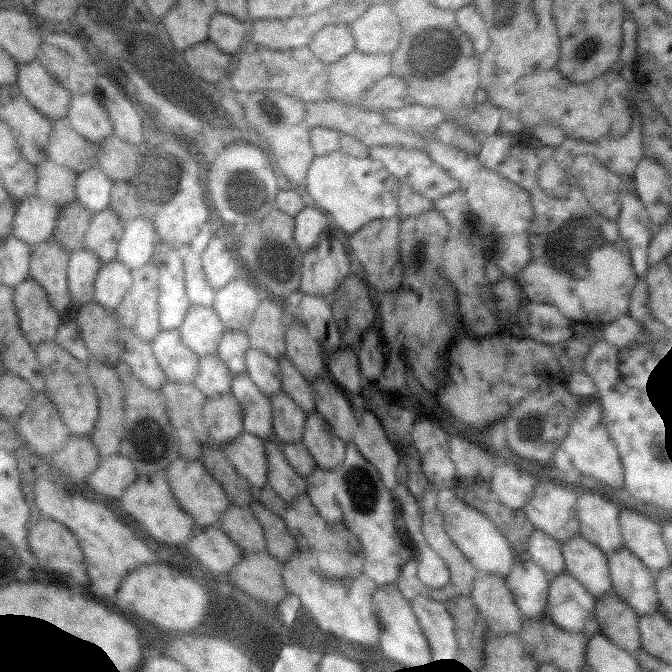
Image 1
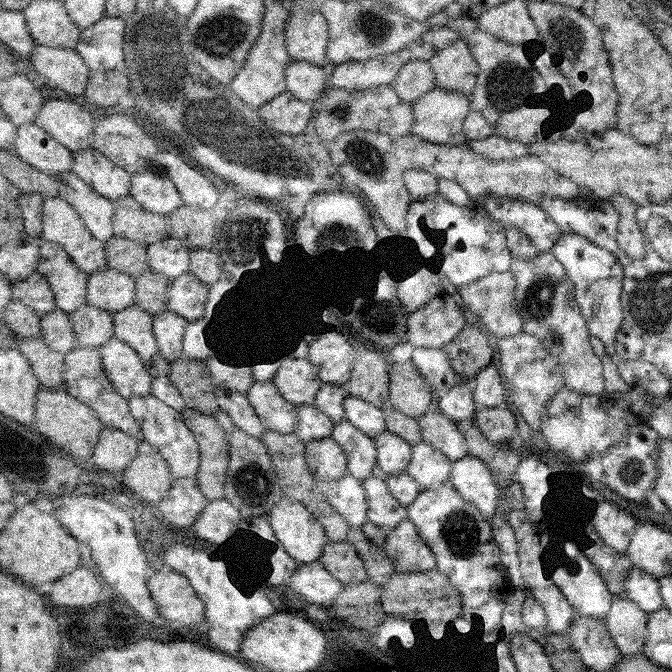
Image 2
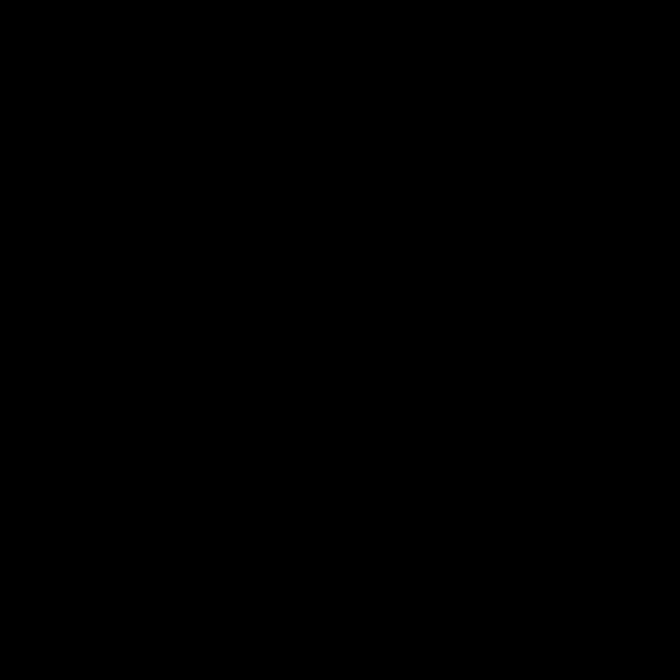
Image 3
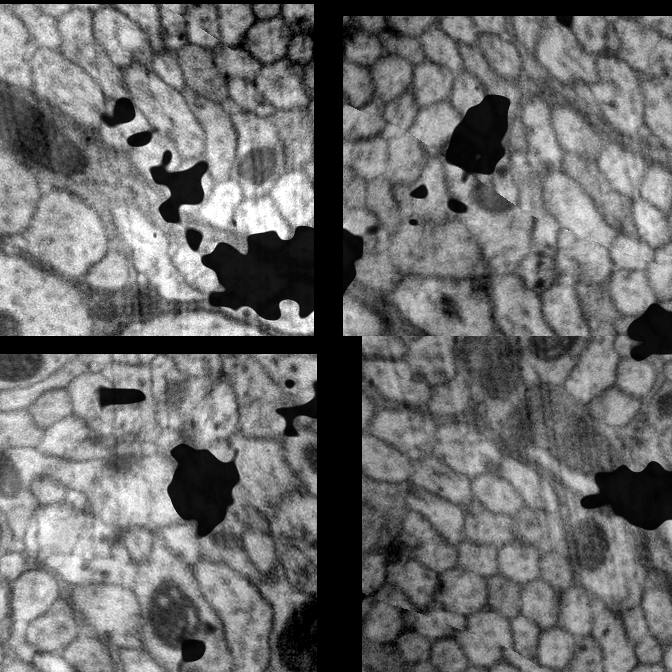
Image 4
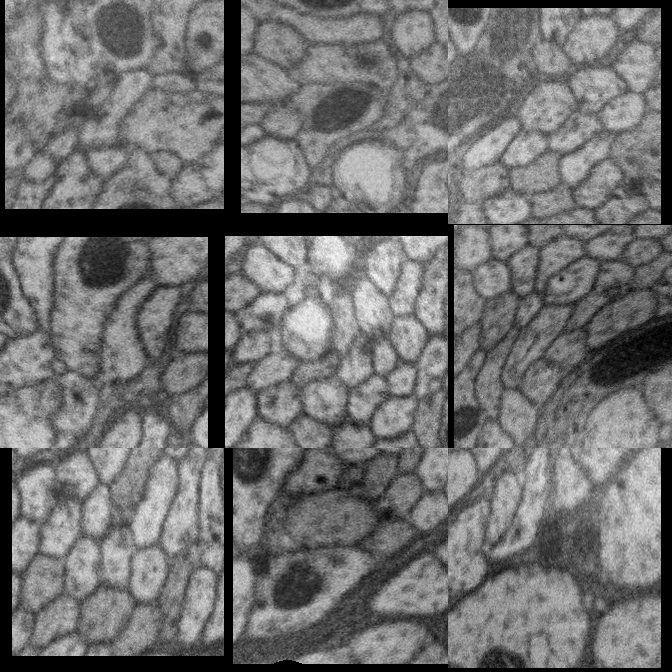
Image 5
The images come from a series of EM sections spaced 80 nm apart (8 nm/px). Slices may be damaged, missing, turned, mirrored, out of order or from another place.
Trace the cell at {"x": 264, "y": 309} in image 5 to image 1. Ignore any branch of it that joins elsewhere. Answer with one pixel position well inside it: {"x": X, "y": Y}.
{"x": 319, "y": 317}

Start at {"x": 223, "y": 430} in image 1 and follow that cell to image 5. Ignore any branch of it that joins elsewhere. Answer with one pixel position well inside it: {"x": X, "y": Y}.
{"x": 394, "y": 416}

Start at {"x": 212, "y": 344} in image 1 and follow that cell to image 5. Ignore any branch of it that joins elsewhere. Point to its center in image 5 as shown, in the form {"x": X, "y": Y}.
{"x": 406, "y": 336}

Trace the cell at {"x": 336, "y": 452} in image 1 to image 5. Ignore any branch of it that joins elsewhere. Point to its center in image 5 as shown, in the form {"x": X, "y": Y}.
{"x": 277, "y": 404}

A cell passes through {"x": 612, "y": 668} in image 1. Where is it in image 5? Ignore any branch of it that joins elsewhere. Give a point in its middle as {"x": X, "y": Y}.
{"x": 61, "y": 617}

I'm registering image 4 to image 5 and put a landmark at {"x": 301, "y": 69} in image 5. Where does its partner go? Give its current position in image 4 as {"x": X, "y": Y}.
{"x": 34, "y": 432}

